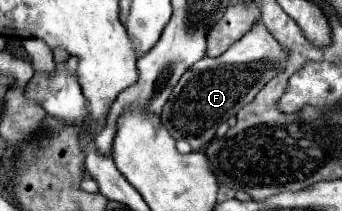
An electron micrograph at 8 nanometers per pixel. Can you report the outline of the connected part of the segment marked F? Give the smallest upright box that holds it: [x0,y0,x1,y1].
[162,23,288,151]

